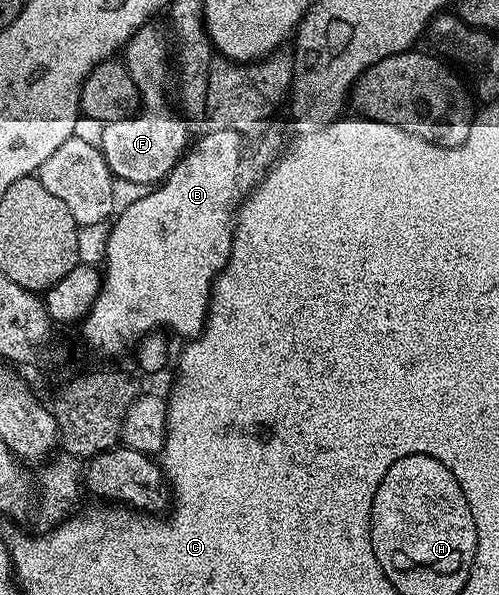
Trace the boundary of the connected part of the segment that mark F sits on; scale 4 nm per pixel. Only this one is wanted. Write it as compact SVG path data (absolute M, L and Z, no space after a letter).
M146 23L123 46L124 53L123 62L137 88L139 108L128 117L106 124L99 148L116 180L153 187L164 181L185 155L191 144L190 126L171 104L170 94L169 97L165 94L165 80L171 77L171 45L166 30L164 33L153 23Z

